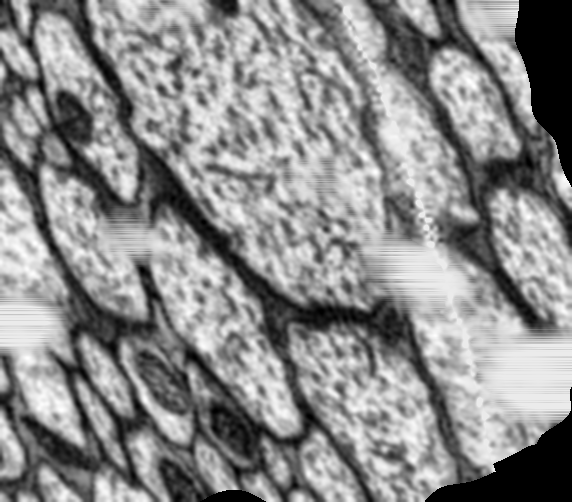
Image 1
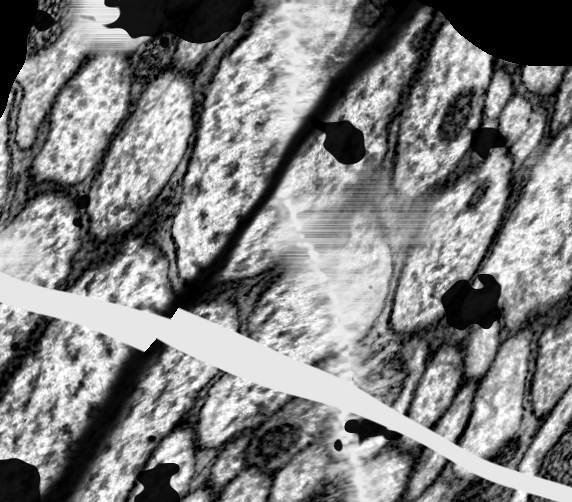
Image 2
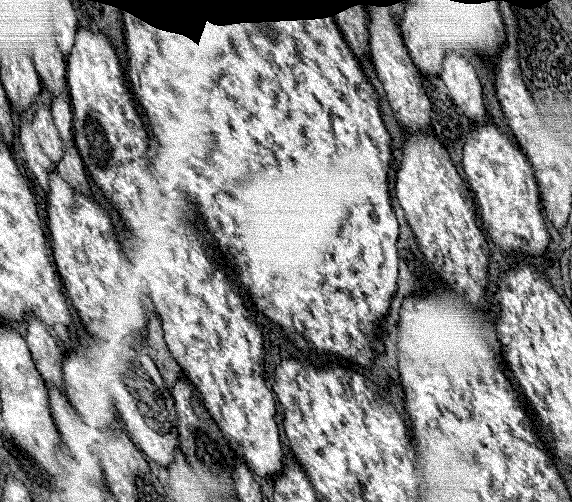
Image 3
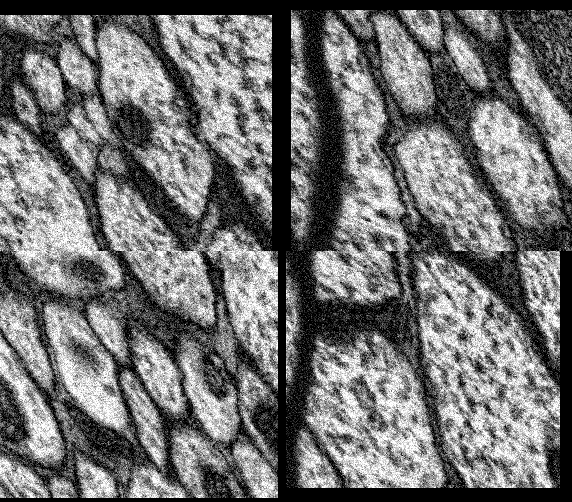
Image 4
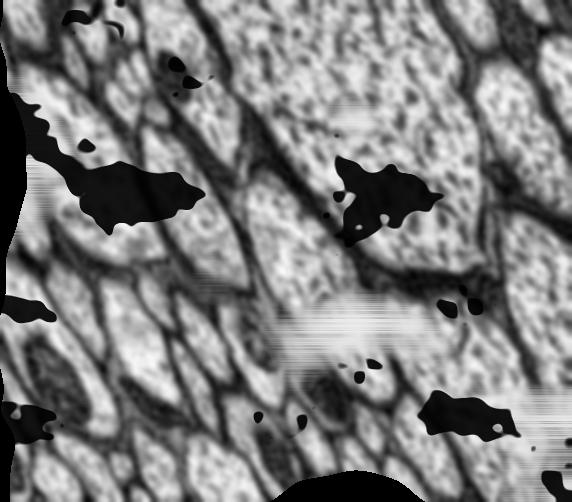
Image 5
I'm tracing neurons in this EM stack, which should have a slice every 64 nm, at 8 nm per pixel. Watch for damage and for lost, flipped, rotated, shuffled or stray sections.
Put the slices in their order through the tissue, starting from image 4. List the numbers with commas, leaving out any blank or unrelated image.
4, 5, 1, 3, 2

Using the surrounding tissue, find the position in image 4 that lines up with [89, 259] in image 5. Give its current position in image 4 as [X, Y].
[38, 280]

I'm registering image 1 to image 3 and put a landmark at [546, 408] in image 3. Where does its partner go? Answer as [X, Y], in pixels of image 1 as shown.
[549, 311]

